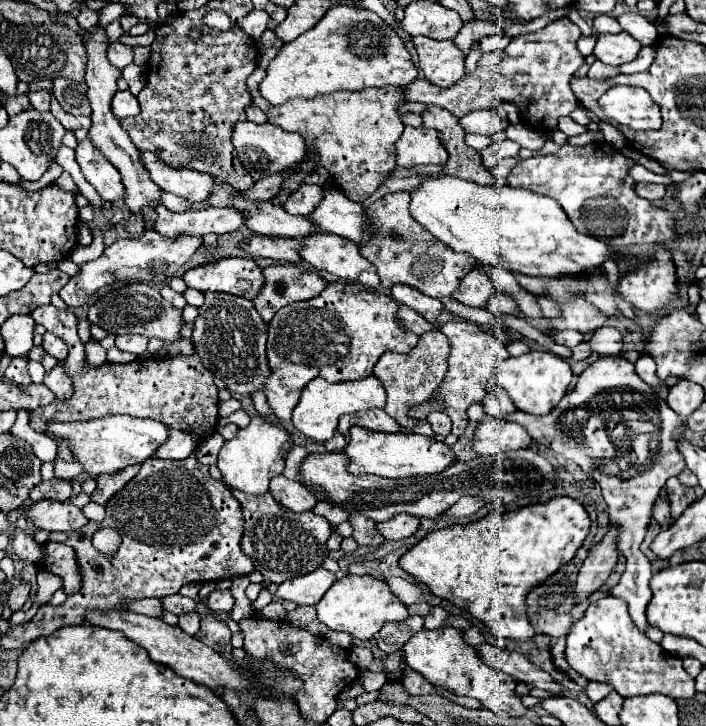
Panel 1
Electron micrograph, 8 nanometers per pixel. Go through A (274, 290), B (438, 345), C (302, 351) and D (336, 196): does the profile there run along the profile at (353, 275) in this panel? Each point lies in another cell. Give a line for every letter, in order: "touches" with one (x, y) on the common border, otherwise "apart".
A: touches (311, 268)
B: apart
C: touches (355, 283)
D: touches (339, 236)

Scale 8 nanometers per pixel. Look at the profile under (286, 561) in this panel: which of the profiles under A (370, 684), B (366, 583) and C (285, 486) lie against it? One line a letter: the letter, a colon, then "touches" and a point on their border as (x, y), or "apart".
A: apart
B: apart
C: touches (287, 507)

